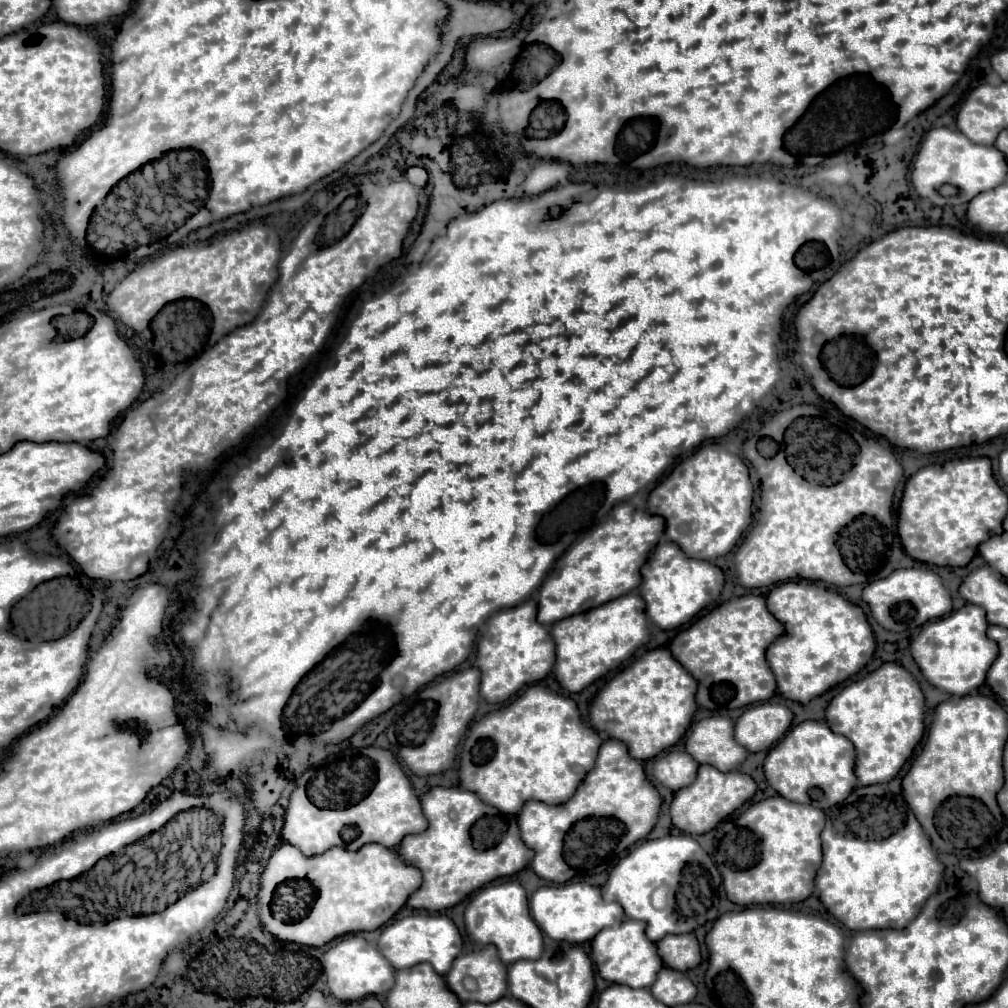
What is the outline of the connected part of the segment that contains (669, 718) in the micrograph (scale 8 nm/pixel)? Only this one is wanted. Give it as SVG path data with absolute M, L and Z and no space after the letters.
M666 647L652 649L620 671L596 695L590 707L590 721L598 733L622 741L634 759L652 759L686 733L696 711L694 691L694 677L670 655L670 651Z

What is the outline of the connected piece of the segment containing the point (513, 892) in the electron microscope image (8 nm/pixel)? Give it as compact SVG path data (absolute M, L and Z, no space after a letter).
M508 881L500 885L490 885L480 889L466 907L464 921L468 939L476 947L494 945L502 963L510 965L520 959L538 959L542 955L542 931L530 917L526 891L518 881Z

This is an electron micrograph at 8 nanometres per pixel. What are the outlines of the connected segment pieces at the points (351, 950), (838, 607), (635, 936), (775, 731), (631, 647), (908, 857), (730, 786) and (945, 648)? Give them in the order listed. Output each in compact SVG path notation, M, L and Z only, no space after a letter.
M348 937L332 945L324 955L324 975L332 995L340 1003L352 1003L370 995L388 993L394 985L394 969L386 963L386 959L382 959L382 955L378 955L378 949L362 937Z
M797 578L770 590L766 605L784 625L784 633L766 649L766 661L776 677L778 693L790 701L808 703L816 695L822 695L836 683L858 673L874 655L874 633L862 609L836 591Z
M626 919L618 927L608 927L606 931L600 931L592 939L592 959L602 979L610 983L628 985L632 989L650 987L650 983L654 983L658 971L662 969L662 961L658 959L658 953L654 951L654 943L646 939L644 927L646 927L644 923Z
M780 703L748 707L734 725L734 739L748 751L770 749L792 725L792 711Z
M628 593L602 607L590 609L566 617L552 627L552 639L556 643L556 665L554 675L568 693L580 693L590 683L606 675L634 655L634 651L648 641L644 601L638 593Z
M870 785L870 787L856 787L846 801L842 801L840 805L834 805L832 809L826 811L826 827L822 831L822 849L824 849L824 861L816 873L816 889L818 889L818 899L822 901L822 905L848 929L852 931L870 931L870 929L902 929L906 927L922 909L922 905L926 903L926 899L930 895L934 895L938 891L938 883L942 879L942 871L944 871L944 865L938 861L938 855L932 847L932 843L926 839L918 819L914 817L914 813L908 809L908 805L904 803L904 799L900 795L892 795L888 793L888 787L886 785Z
M700 765L696 781L690 787L684 787L682 791L674 793L674 799L670 803L672 823L674 827L678 827L682 833L688 835L708 833L722 819L732 815L746 799L750 799L754 791L756 791L756 783L752 781L752 777L744 773L720 773L710 765Z
M966 603L962 609L942 619L926 623L910 645L910 653L926 681L950 695L968 695L978 689L998 655L998 645L986 637L986 627L986 613L972 603Z

